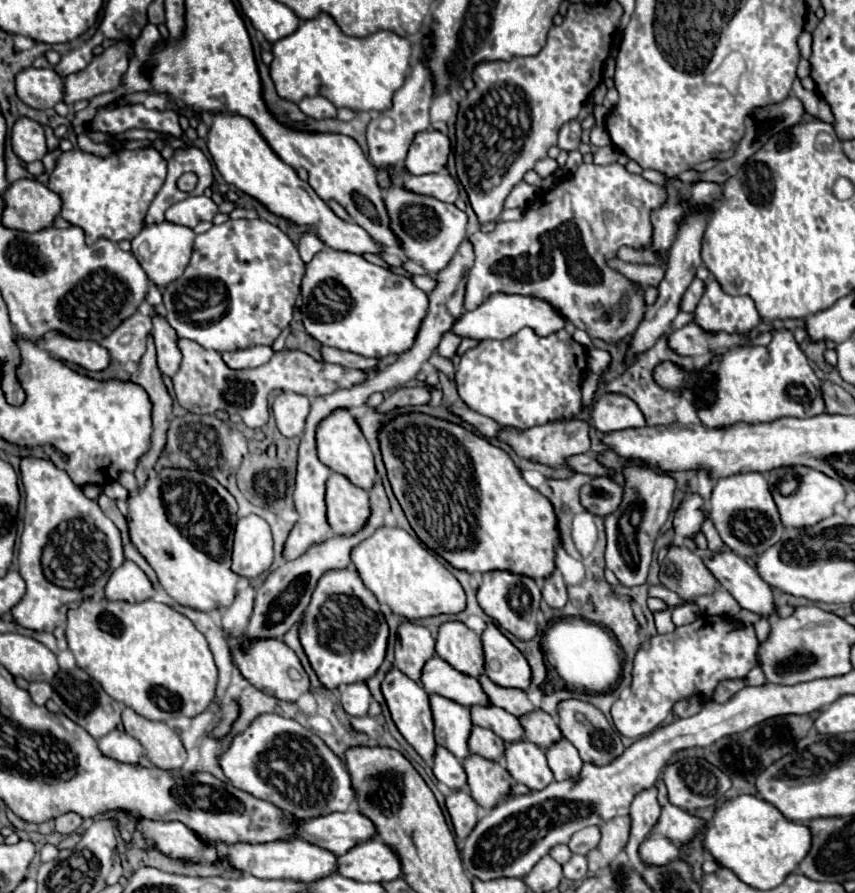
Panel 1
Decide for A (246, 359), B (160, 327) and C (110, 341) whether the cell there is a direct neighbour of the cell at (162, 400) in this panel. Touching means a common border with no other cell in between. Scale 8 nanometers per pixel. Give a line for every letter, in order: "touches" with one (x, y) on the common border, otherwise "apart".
A: apart
B: touches (156, 355)
C: touches (145, 348)

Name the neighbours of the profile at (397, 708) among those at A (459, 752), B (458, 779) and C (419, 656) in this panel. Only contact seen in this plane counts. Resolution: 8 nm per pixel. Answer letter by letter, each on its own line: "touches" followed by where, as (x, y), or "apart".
A: touches (433, 721)
B: touches (434, 754)
C: touches (406, 675)

